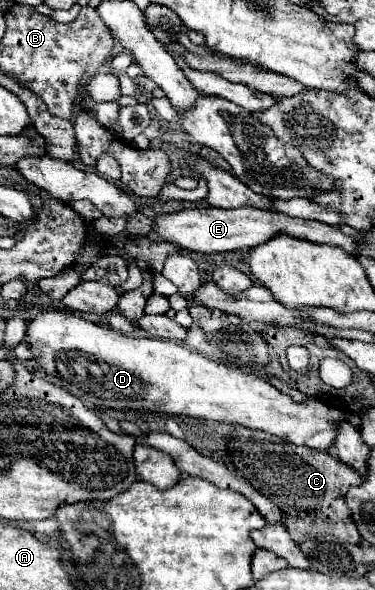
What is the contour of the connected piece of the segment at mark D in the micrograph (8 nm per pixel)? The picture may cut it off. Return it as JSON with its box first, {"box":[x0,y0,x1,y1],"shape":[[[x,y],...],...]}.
{"box":[26,311,346,451],"shape":[[[44,311],[34,321],[28,323],[26,341],[32,347],[34,359],[40,367],[44,367],[54,377],[64,377],[66,383],[78,387],[78,397],[88,409],[150,409],[160,413],[170,413],[174,417],[188,419],[208,419],[208,421],[226,421],[250,429],[260,429],[270,435],[276,435],[288,443],[304,445],[318,451],[330,451],[336,429],[342,421],[346,421],[346,413],[336,407],[324,405],[318,399],[308,399],[296,403],[292,397],[280,393],[268,381],[258,375],[244,373],[226,363],[212,361],[198,351],[186,349],[174,341],[162,339],[136,339],[126,337],[114,331],[112,327],[94,325],[80,317],[74,317],[68,311]]]}

